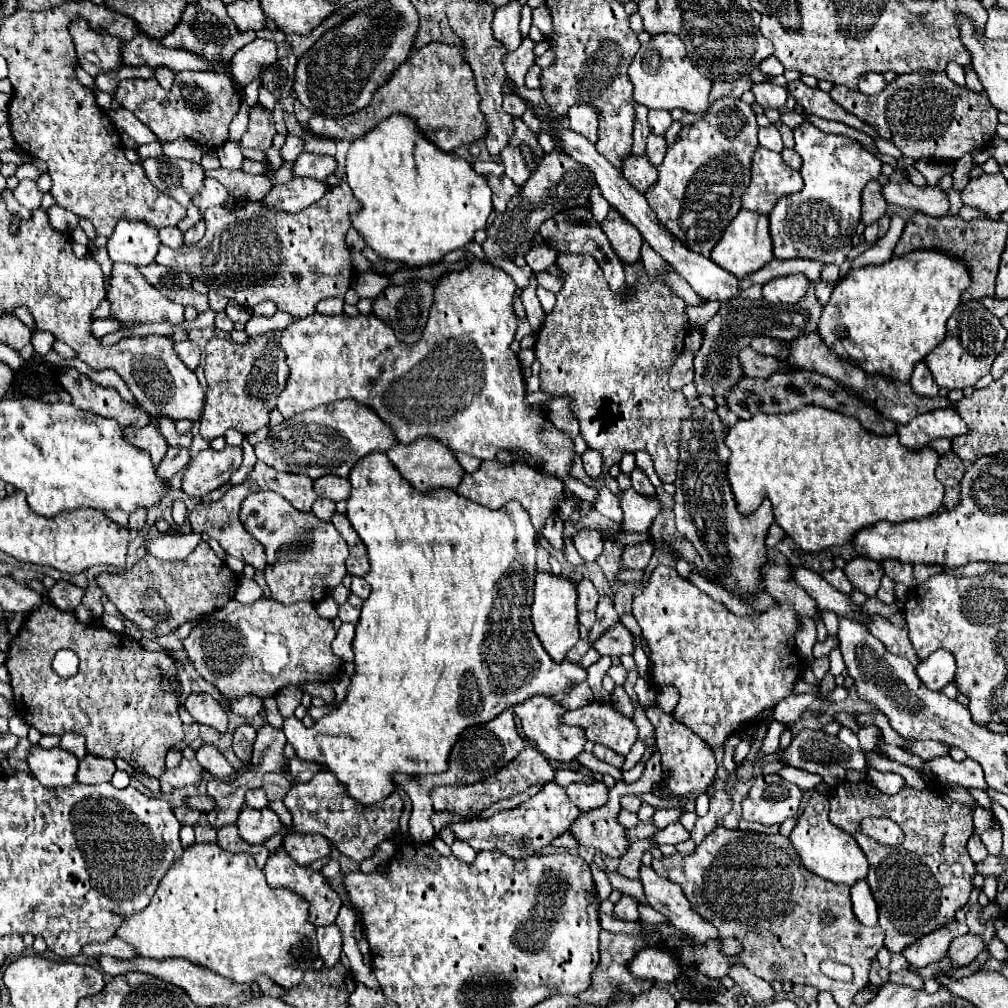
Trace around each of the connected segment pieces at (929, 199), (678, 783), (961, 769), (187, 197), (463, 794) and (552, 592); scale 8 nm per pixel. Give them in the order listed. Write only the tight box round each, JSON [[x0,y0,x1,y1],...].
[[885,182,949,216],[645,702,717,794],[923,756,987,788],[143,158,205,208],[431,746,555,816],[531,572,579,662]]

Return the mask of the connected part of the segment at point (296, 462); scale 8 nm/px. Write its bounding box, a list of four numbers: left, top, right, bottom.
[255,400,399,480]

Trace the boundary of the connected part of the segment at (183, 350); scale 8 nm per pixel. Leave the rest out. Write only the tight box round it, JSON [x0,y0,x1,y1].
[175,340,201,370]

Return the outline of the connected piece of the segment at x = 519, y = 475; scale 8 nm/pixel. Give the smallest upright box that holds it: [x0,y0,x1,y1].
[455,460,565,532]

